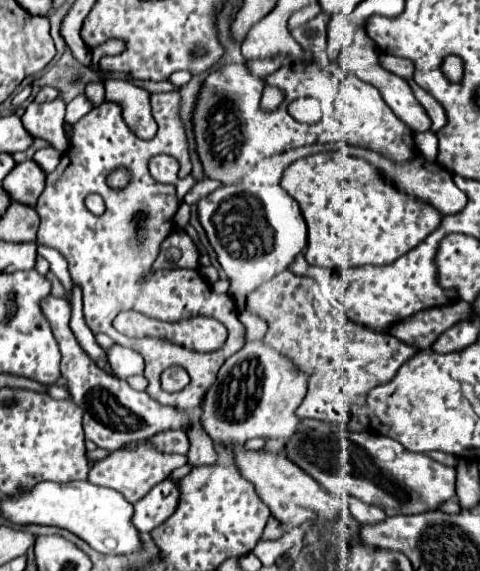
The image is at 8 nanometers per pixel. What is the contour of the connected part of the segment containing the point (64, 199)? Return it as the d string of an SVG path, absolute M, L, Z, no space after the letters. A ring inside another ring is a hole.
M176 91L152 93L150 105L152 117L158 123L158 133L150 141L144 141L130 131L122 117L122 107L112 101L104 101L74 125L70 147L66 149L66 155L62 155L56 171L46 177L46 189L36 205L40 215L38 243L54 247L66 257L72 283L82 289L84 319L92 333L106 333L114 343L130 347L144 357L144 377L148 379L146 393L162 405L198 407L220 365L244 345L244 327L236 317L232 297L216 295L194 269L150 269L158 255L160 243L172 231L172 217L180 203L174 185L164 185L160 191L156 191L158 181L154 181L148 173L148 161L160 153L172 155L180 163L180 179L184 179L192 169L184 125L178 119L180 95ZM118 165L126 165L132 171L132 183L124 191L112 191L106 185L108 173ZM92 193L98 193L106 203L106 211L100 217L92 215L84 205L84 199ZM128 309L152 319L170 322L184 321L198 315L214 317L227 328L228 337L226 343L212 353L190 351L160 337L124 337L112 327L112 321L120 311ZM172 365L184 367L190 375L190 383L178 393L168 393L160 385L162 371Z

